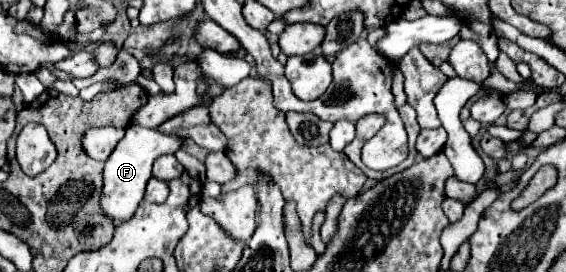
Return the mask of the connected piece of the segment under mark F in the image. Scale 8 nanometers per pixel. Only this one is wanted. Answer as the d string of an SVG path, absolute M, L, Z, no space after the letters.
M130 125L126 129L124 139L116 145L116 149L112 151L112 155L108 157L106 165L104 165L104 185L102 185L102 193L100 193L100 209L102 215L108 217L112 223L124 223L128 219L132 219L132 215L136 213L146 183L152 177L152 163L166 153L176 153L182 147L182 139L174 137L174 135L166 135L160 133L158 129L148 129L142 125Z

